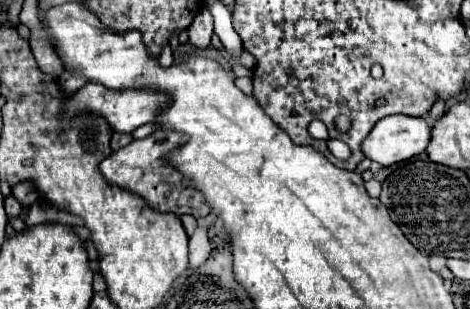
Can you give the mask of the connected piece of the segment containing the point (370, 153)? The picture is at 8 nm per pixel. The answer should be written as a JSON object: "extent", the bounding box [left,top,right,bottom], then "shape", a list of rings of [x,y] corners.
{"extent":[362,115,432,167],"shape":[[[388,115],[362,141],[362,151],[368,159],[388,167],[424,153],[430,143],[430,133],[432,127],[422,117]]]}

